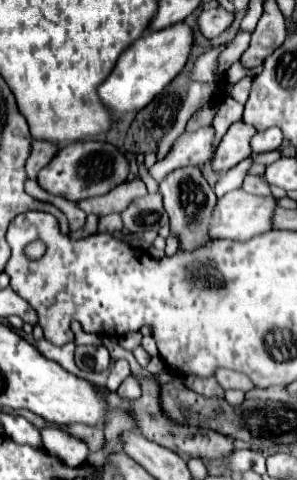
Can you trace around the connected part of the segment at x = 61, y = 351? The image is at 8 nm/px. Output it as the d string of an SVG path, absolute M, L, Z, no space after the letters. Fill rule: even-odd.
M46 337L42 339L36 339L36 347L38 351L42 351L48 359L56 359L66 371L78 375L78 377L84 377L84 373L80 369L76 369L76 363L74 363L74 343L66 343L66 345L54 345L50 343Z

